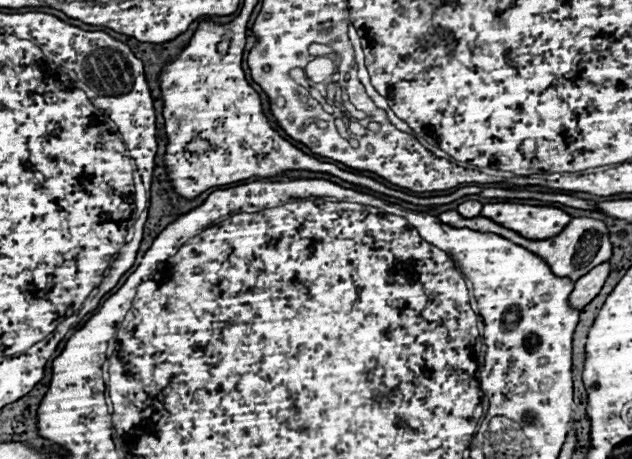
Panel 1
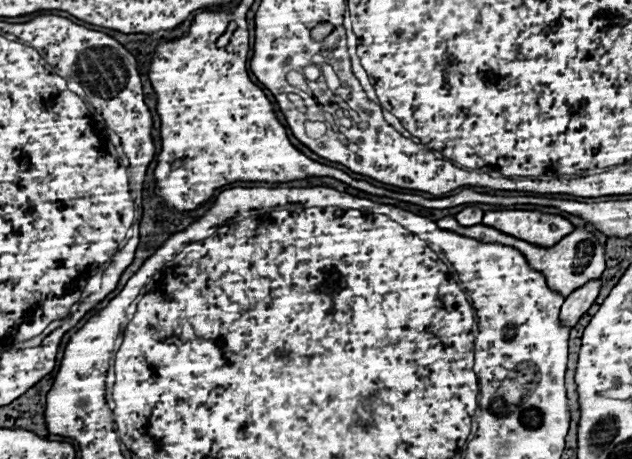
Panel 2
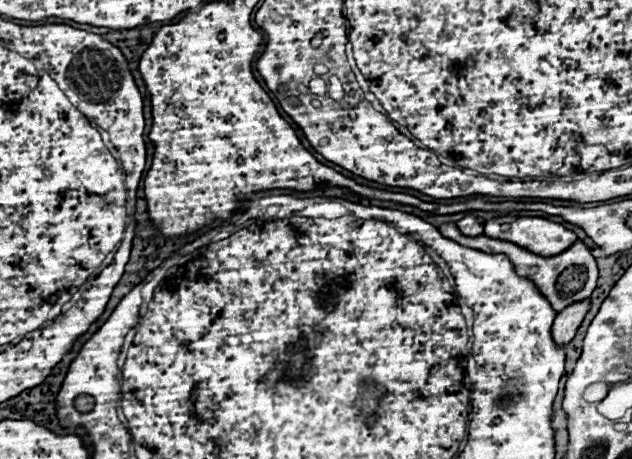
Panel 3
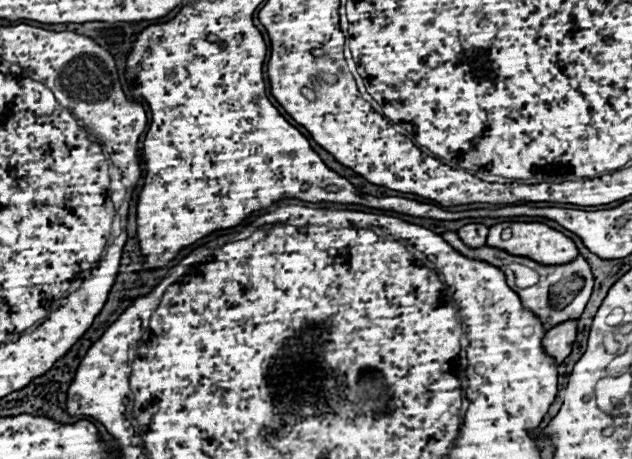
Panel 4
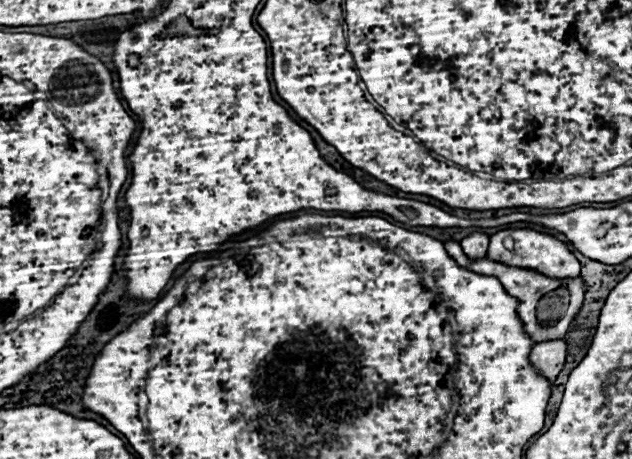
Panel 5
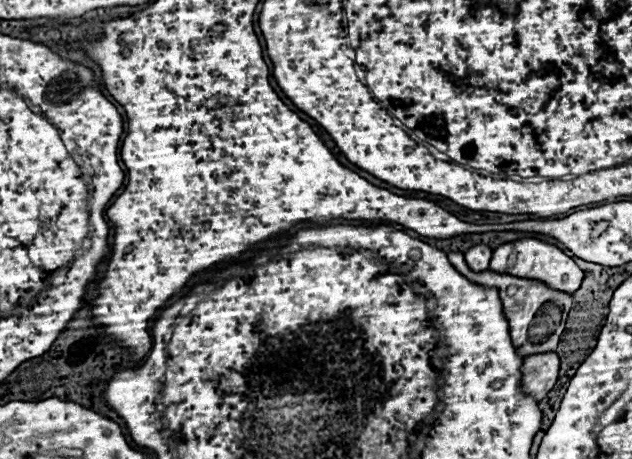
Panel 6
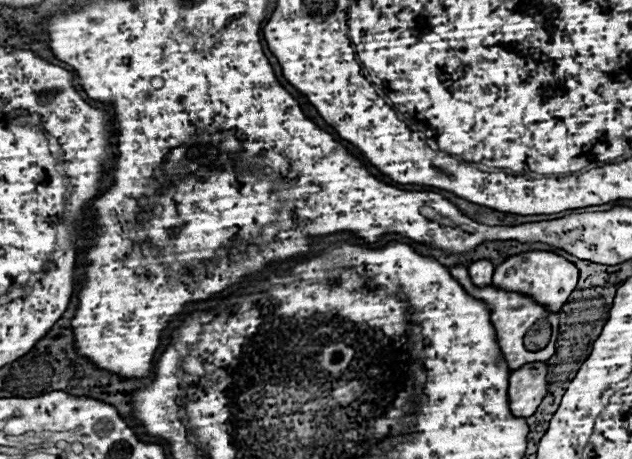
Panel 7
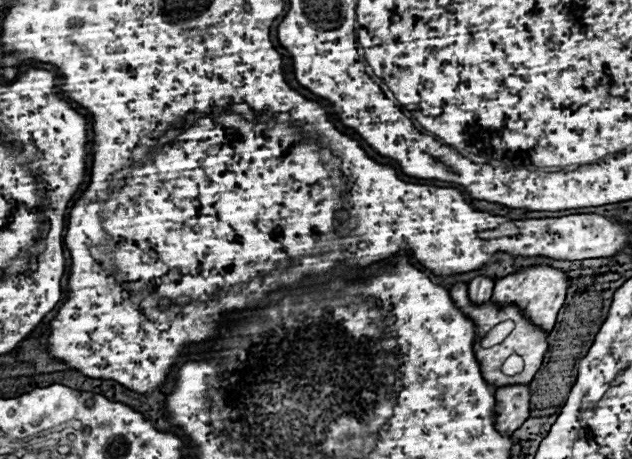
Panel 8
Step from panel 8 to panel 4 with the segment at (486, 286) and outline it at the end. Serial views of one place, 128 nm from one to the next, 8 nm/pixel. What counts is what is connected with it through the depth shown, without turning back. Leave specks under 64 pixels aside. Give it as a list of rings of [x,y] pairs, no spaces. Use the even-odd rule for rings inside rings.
[[[466,224],[458,230],[458,236],[462,242],[466,242],[466,246],[470,248],[478,248],[486,244],[486,236],[488,236],[488,228],[482,224]]]

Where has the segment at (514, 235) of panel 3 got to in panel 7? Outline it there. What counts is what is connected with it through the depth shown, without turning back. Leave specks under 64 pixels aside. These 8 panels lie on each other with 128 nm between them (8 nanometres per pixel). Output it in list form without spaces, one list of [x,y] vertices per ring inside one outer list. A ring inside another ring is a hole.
[[[540,250],[508,258],[504,264],[500,264],[494,270],[494,276],[492,276],[492,286],[500,290],[526,294],[528,298],[534,298],[534,302],[546,306],[546,310],[554,310],[554,312],[558,312],[566,304],[568,296],[576,290],[576,282],[578,282],[578,270],[572,262],[552,252],[540,252]]]

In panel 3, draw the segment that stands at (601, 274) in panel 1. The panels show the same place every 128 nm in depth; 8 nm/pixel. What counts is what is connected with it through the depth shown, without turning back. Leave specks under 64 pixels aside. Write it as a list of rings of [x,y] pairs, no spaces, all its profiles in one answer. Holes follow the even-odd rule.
[[[588,300],[578,302],[578,304],[574,304],[574,306],[568,306],[566,310],[562,310],[562,312],[556,316],[556,320],[554,320],[554,324],[552,324],[552,338],[554,338],[554,342],[556,342],[558,346],[566,348],[566,346],[574,340],[576,330],[578,330],[578,326],[580,326],[580,322],[584,320],[586,312],[588,312]]]

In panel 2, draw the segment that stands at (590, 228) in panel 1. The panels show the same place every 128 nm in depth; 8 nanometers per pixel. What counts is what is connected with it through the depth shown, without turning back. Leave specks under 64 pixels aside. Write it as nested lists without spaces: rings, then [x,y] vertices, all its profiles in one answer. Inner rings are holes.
[[[444,216],[436,224],[442,230],[458,232],[462,236],[476,238],[476,240],[482,240],[482,242],[500,242],[500,244],[506,244],[506,246],[514,246],[516,250],[520,250],[526,256],[528,266],[534,268],[534,270],[540,270],[540,274],[546,278],[548,286],[554,292],[558,292],[560,296],[564,296],[564,298],[568,298],[576,288],[588,284],[590,280],[598,280],[602,276],[602,272],[604,272],[604,246],[600,244],[600,240],[592,232],[584,232],[584,230],[576,228],[572,234],[562,238],[562,242],[558,242],[556,246],[538,248],[534,244],[528,244],[528,242],[522,242],[522,240],[512,238],[508,234],[502,234],[500,230],[494,230],[490,226],[482,226],[482,224],[480,226],[458,226],[454,216]]]

